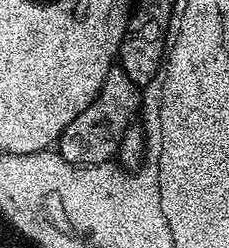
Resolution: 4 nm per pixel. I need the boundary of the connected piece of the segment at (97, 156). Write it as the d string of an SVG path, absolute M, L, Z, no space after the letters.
M112 66L93 104L89 104L89 108L85 108L85 112L81 112L81 116L77 116L77 120L73 120L73 124L69 124L69 128L65 128L59 138L59 152L63 159L74 166L100 166L111 162L119 153L126 130L136 121L139 98L141 102L141 90L135 85L135 81L126 74L122 66Z

